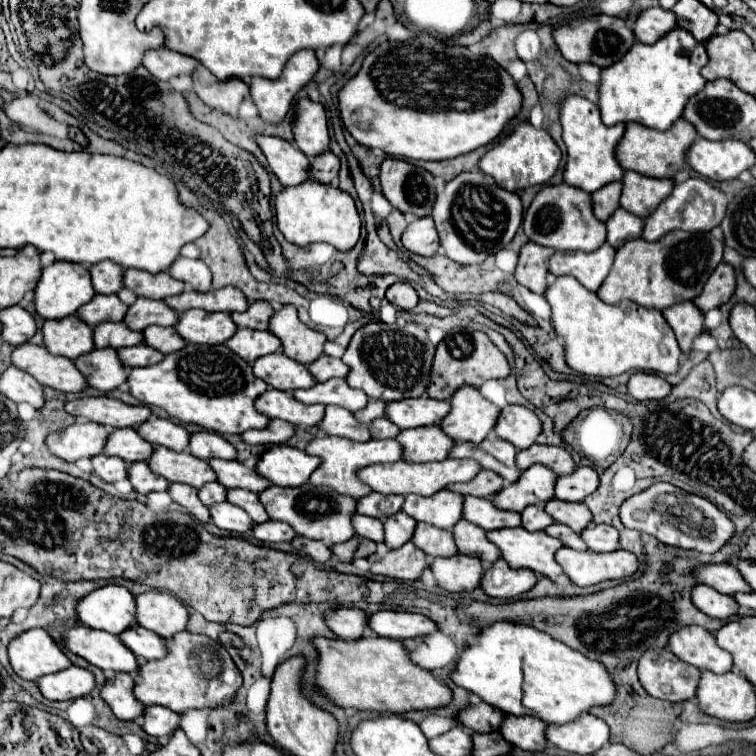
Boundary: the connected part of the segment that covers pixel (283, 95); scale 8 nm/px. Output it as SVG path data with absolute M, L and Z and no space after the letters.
M300 50L294 56L290 56L278 80L266 80L260 76L252 78L252 100L258 108L260 118L268 124L282 122L292 106L292 100L316 76L318 68L320 66L314 50Z

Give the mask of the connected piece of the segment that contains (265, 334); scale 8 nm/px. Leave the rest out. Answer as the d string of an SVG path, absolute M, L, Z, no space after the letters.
M238 328L232 338L226 340L226 346L236 352L240 358L244 358L248 364L252 364L256 358L264 354L272 354L280 350L280 340L270 334L268 330L250 330L250 328Z

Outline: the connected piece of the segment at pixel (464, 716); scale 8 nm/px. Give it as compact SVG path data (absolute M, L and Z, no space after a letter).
M482 702L478 706L468 706L458 714L458 722L462 726L472 728L474 732L496 732L500 724L504 722L504 712L498 708L492 708L490 704Z

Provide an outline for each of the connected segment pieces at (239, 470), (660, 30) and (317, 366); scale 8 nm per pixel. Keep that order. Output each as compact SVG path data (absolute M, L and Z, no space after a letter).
M212 458L212 460L208 460L208 464L216 472L218 482L224 484L226 488L244 488L244 490L258 494L268 486L268 480L264 480L254 470L246 468L244 464L240 464L236 460Z
M648 8L640 12L634 34L640 42L654 44L660 36L666 36L668 32L672 32L672 28L678 28L676 16L672 16L672 12L662 8Z
M322 354L312 364L308 364L308 370L312 372L312 376L316 376L318 382L330 380L334 376L344 378L348 374L348 366L340 358L332 358L332 356L326 356L326 354Z

